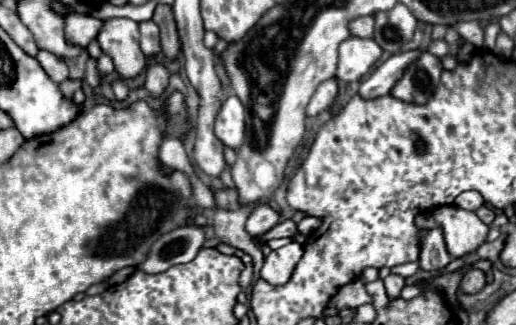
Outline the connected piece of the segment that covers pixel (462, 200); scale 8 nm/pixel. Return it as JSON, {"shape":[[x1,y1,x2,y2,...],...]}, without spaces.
{"shape":[[474,190,462,192,462,194,456,198,456,206,464,208,464,210,472,210,472,212,478,210,482,204,484,204,484,198,480,196,480,192,474,192]]}

